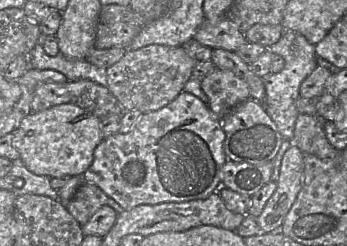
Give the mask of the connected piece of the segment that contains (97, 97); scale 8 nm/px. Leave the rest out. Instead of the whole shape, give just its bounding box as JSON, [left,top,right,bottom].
[31,79,125,119]

